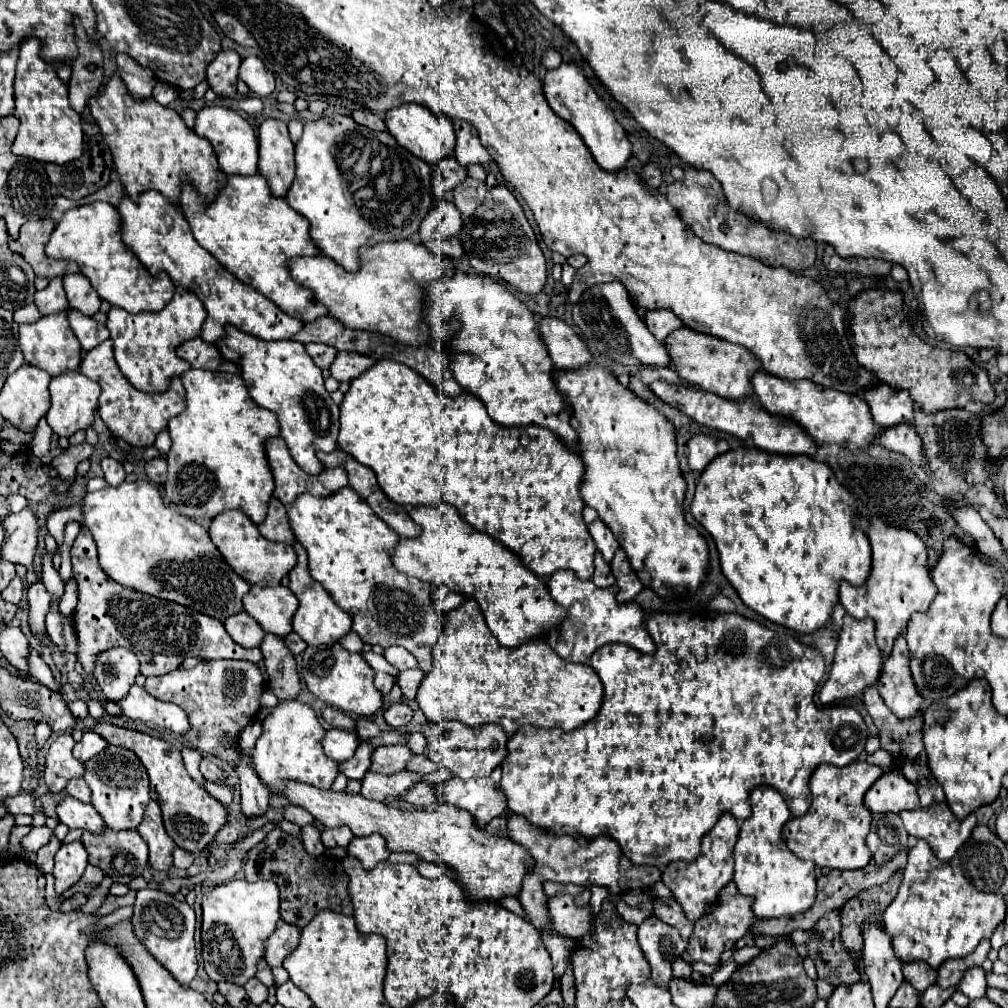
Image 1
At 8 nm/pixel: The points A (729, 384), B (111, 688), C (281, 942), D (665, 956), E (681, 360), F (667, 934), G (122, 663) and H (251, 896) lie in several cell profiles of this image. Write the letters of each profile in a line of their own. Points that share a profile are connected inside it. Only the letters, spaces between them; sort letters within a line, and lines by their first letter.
A E
B G
C
D F
H

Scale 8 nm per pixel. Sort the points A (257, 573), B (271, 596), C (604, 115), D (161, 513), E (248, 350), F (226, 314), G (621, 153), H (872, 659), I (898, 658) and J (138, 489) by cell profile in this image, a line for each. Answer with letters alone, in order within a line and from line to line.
A
B
C G
D J
E
F
H
I

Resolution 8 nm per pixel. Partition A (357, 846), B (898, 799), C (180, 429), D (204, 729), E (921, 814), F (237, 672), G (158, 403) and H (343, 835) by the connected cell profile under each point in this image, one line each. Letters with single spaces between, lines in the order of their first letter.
A
B
C
D F
E
G
H

